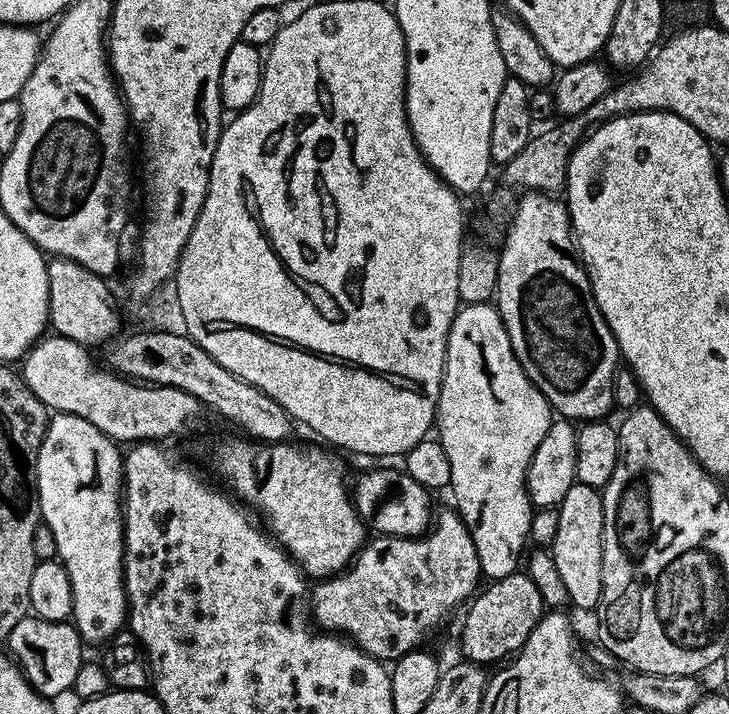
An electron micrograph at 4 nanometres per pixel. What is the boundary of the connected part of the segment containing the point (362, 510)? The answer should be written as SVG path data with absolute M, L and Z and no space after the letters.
M376 468L373 472L364 472L357 478L356 488L354 484L350 495L361 520L373 533L382 536L422 536L434 520L429 489L418 486L418 482L403 470Z

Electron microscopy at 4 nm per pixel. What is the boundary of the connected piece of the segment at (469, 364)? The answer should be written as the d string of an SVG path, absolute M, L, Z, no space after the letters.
M491 303L464 304L457 311L456 317L453 318L450 326L446 358L444 359L444 381L440 387L440 400L436 404L435 423L438 425L438 432L440 428L440 433L438 433L440 445L446 450L446 458L450 458L450 478L452 479L450 493L452 492L453 498L456 499L455 511L459 512L461 518L464 519L470 538L474 538L474 548L478 550L481 573L489 581L506 578L510 573L521 567L522 558L520 562L520 555L524 552L524 543L526 545L529 543L529 532L534 513L532 501L528 499L528 467L534 458L534 450L538 450L542 438L546 438L553 419L552 405L530 382L530 378L526 378L526 374L510 346L510 334L506 334L506 326L502 322L500 312Z

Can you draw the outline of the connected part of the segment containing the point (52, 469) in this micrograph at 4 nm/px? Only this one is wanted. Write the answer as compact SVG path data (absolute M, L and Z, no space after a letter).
M57 412L48 421L36 467L40 514L54 534L57 557L68 571L72 586L71 619L89 645L111 641L128 619L122 511L124 456L116 448L117 441L102 434L86 418Z

